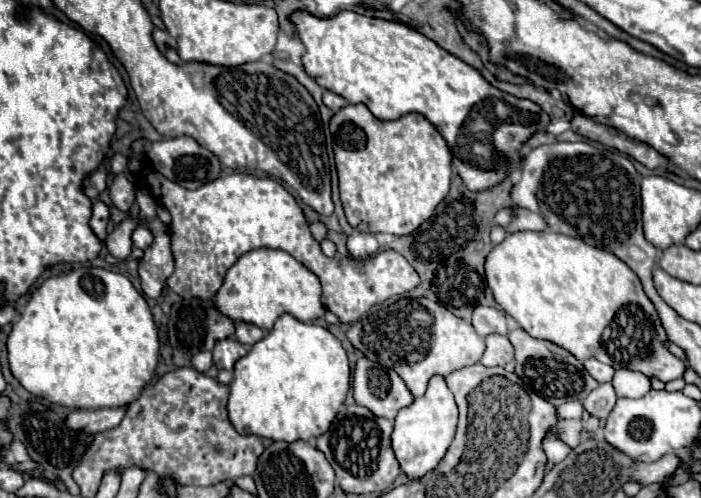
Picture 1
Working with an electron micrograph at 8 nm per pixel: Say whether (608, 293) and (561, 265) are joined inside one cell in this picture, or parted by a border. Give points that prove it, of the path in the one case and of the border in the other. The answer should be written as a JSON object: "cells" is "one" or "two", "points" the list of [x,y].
{"cells":"one","points":[[598,267]]}

